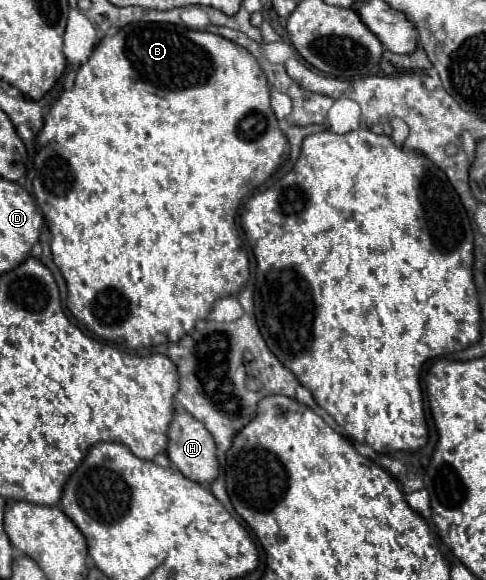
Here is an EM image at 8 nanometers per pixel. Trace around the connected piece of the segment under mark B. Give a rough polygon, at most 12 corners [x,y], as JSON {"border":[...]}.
{"border":[[103,37],[37,135],[69,311],[127,349],[237,295],[289,155],[255,57]]}

